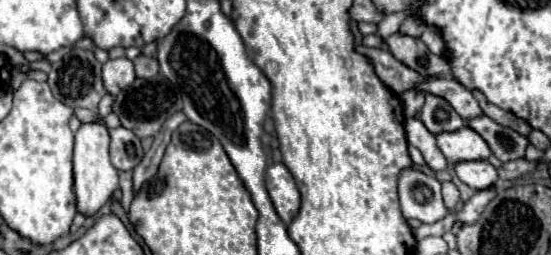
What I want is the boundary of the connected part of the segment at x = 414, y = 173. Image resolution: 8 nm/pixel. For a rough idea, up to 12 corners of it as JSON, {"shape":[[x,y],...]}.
{"shape":[[408,167],[398,177],[406,219],[436,223],[448,209],[440,181]]}

